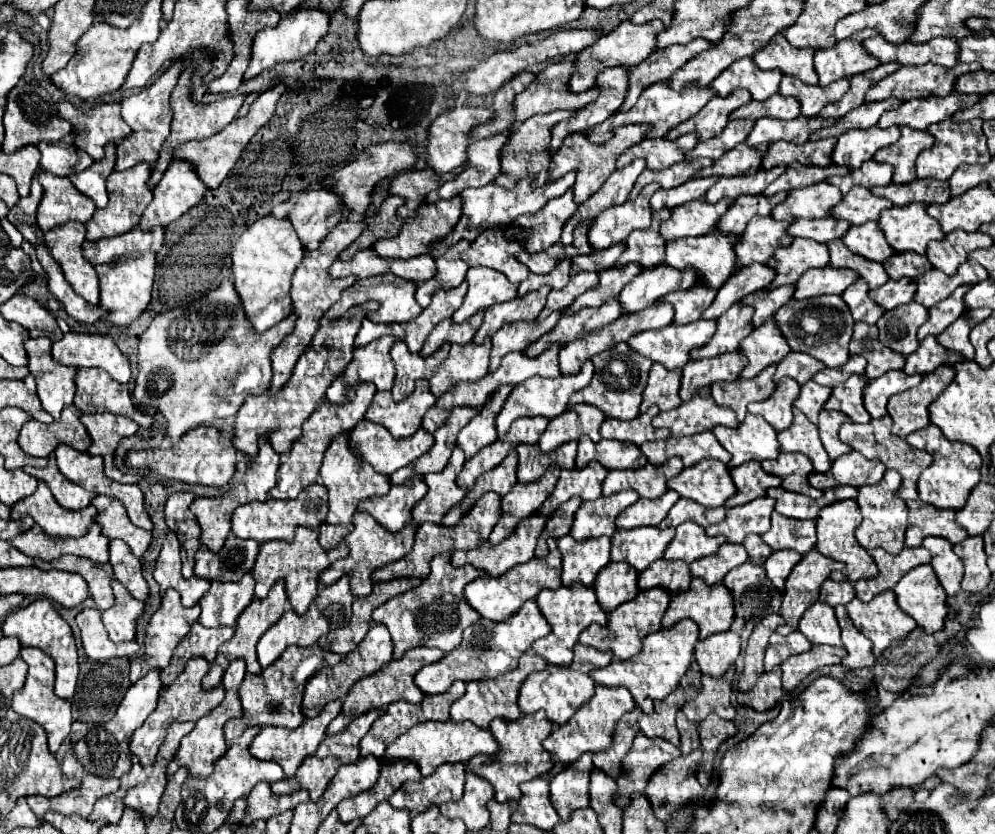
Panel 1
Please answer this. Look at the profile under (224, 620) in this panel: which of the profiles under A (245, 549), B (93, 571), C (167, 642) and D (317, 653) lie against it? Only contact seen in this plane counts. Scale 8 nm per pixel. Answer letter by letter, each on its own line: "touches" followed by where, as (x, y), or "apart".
A: touches (230, 581)
B: apart
C: touches (200, 612)
D: apart

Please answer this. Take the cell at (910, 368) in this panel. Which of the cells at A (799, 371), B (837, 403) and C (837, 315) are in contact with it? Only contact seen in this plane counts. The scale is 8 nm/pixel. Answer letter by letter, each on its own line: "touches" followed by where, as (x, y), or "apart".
A: apart
B: apart
C: apart

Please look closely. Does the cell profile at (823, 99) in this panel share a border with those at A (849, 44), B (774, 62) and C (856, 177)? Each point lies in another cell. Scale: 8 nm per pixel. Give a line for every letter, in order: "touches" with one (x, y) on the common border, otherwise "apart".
A: touches (832, 82)
B: touches (800, 79)
C: apart

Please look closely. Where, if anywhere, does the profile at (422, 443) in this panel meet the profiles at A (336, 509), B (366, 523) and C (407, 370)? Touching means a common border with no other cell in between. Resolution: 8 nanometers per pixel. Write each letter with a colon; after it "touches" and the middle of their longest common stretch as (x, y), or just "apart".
A: touches (363, 460)
B: apart
C: apart

